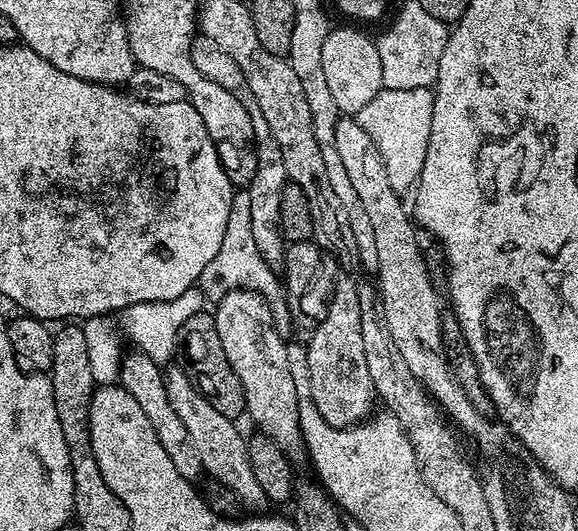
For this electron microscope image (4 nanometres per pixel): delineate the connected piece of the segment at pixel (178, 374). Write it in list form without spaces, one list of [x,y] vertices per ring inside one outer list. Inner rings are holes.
[[[179,366],[163,373],[166,398],[170,398],[170,406],[174,406],[174,414],[182,418],[182,426],[190,433],[190,442],[194,442],[194,450],[198,450],[198,458],[202,462],[204,472],[213,480],[220,481],[239,498],[241,505],[253,513],[260,514],[269,507],[266,490],[258,486],[258,478],[254,478],[254,470],[250,470],[248,457],[248,441],[245,433],[236,429],[237,421],[226,414],[218,414],[206,398],[190,382],[190,378]]]

